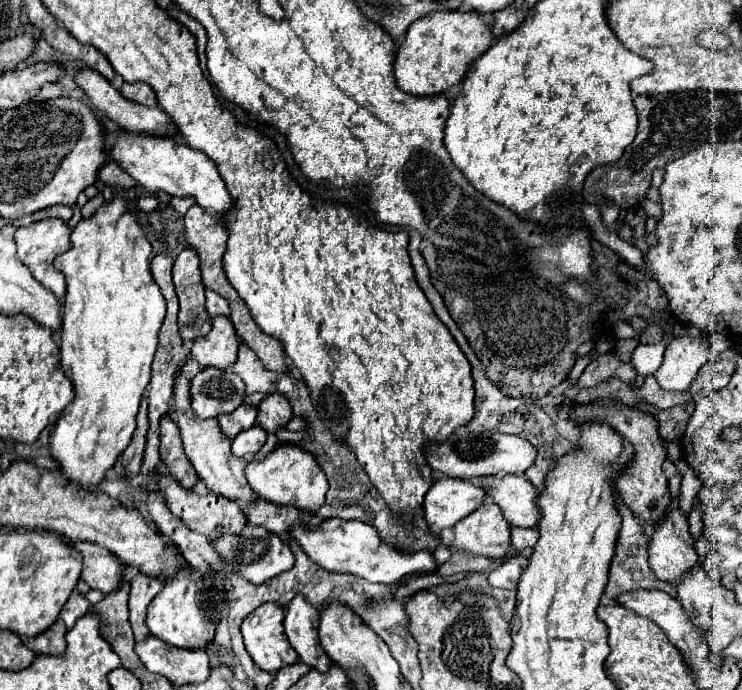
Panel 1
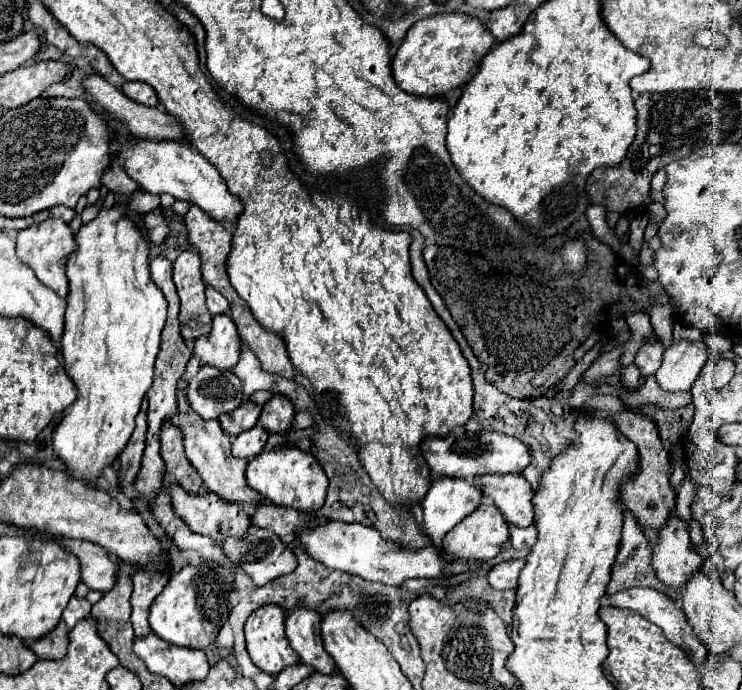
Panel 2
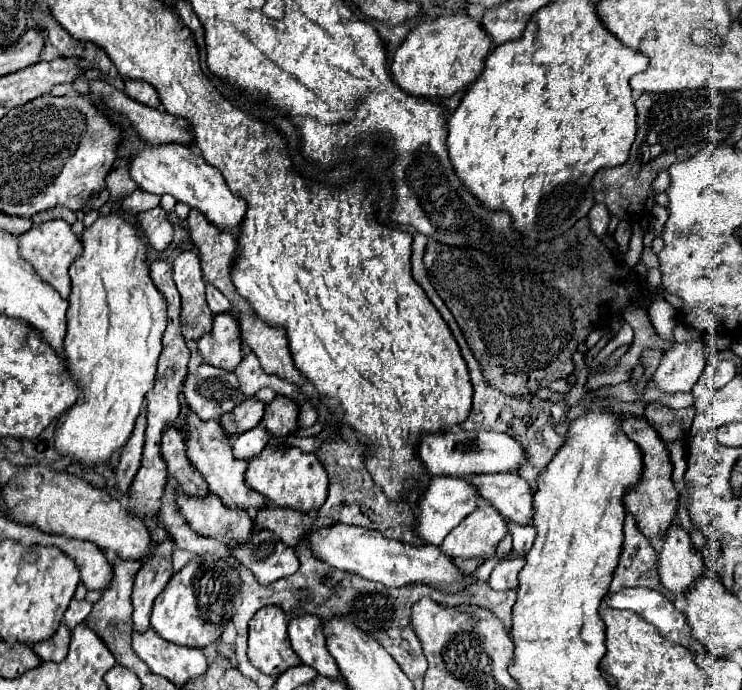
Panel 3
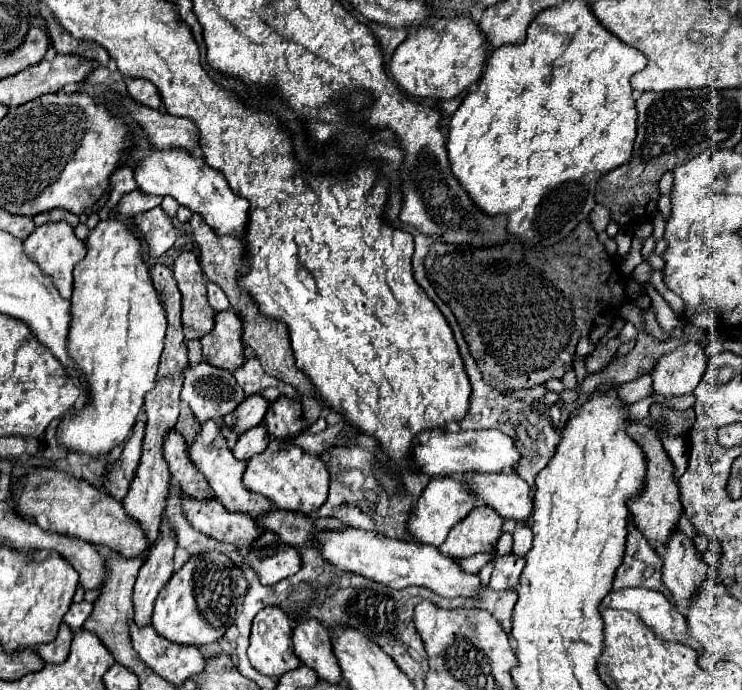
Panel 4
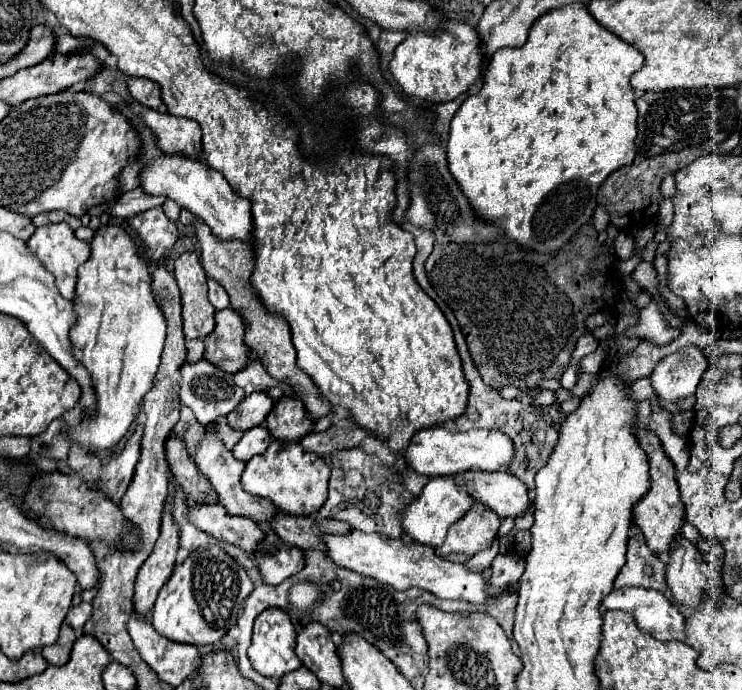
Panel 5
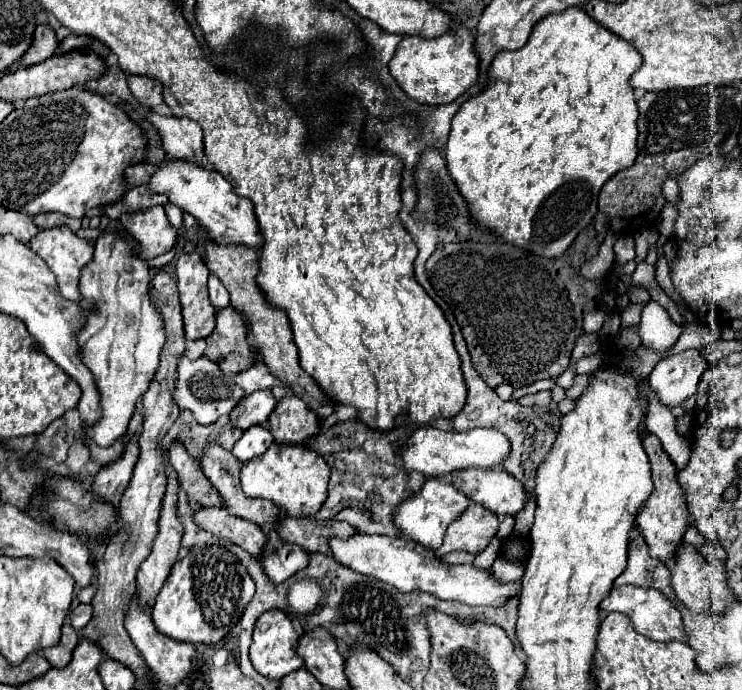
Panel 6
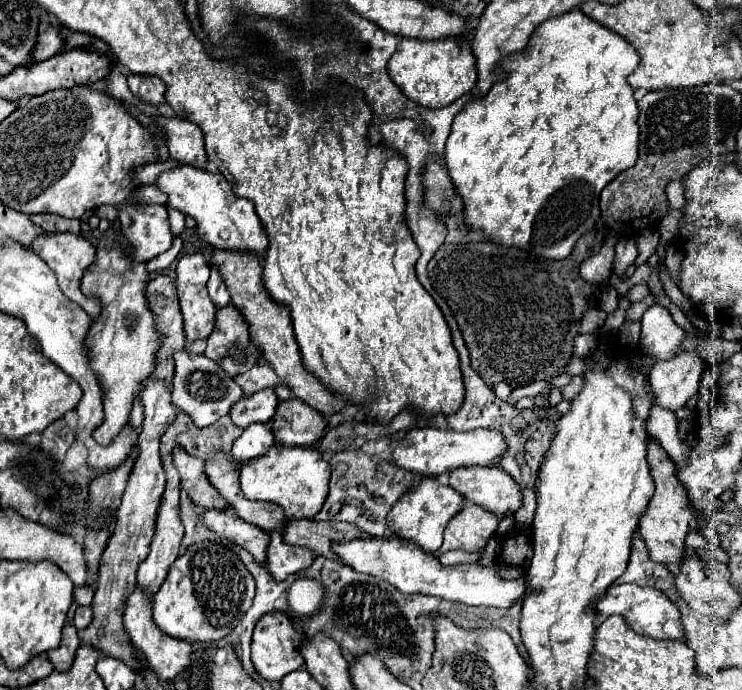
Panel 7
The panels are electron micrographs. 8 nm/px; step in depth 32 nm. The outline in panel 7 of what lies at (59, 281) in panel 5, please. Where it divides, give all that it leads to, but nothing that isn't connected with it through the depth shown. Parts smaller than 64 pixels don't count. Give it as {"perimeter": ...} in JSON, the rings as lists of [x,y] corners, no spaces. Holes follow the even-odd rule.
{"perimeter":[[[44,232],[44,234],[40,234],[40,236],[36,236],[32,240],[30,248],[52,268],[52,272],[58,278],[58,286],[60,286],[60,290],[64,292],[66,298],[70,298],[72,302],[80,304],[90,316],[98,316],[100,314],[98,300],[96,298],[88,298],[88,296],[84,296],[80,292],[80,278],[82,278],[84,270],[92,264],[94,254],[96,254],[96,248],[84,236],[78,236],[78,234],[72,234],[72,232]]]}

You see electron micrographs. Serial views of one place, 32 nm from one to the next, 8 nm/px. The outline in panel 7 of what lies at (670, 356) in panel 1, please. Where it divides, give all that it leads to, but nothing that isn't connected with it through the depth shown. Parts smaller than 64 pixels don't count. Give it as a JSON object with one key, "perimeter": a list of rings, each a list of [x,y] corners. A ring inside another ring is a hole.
{"perimeter":[[[680,352],[670,360],[656,362],[648,374],[656,402],[672,412],[682,408],[686,400],[696,394],[704,368],[706,362],[698,352]]]}

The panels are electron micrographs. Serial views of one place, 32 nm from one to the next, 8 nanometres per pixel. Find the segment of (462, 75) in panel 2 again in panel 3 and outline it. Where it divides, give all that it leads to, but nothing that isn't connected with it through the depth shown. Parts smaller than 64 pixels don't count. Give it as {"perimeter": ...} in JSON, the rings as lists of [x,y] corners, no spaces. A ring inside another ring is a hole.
{"perimeter":[[[466,14],[438,16],[418,22],[396,50],[390,72],[394,82],[412,96],[446,98],[456,90],[464,90],[482,70],[482,62],[492,48],[492,38],[480,22]]]}

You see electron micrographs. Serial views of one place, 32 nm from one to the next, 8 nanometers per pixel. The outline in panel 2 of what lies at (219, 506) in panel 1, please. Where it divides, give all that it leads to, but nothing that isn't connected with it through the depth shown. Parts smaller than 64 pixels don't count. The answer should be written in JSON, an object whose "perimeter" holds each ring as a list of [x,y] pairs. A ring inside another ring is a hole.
{"perimeter":[[[170,484],[168,494],[172,500],[174,514],[178,514],[190,526],[190,530],[204,534],[204,536],[210,536],[216,542],[224,540],[224,536],[244,536],[244,528],[250,526],[250,516],[244,510],[240,510],[240,504],[226,502],[212,492],[208,492],[206,496],[198,496],[198,494],[186,492],[182,486]]]}

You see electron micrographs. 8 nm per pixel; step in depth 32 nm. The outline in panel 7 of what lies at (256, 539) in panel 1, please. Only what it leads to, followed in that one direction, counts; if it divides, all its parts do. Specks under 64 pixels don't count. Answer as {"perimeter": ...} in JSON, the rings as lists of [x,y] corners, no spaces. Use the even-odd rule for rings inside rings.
{"perimeter":[[[278,530],[270,532],[270,544],[266,550],[266,570],[270,572],[270,576],[276,582],[286,580],[288,576],[302,572],[308,568],[308,564],[312,564],[314,560],[314,552],[300,548],[300,546],[292,546],[286,544],[280,536]]]}

